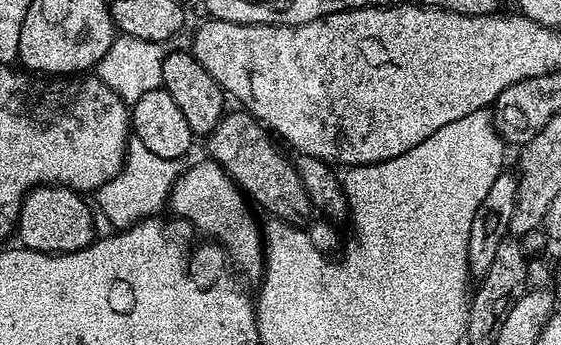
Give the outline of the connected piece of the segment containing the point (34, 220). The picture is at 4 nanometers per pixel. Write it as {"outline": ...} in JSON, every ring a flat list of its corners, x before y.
{"outline":[[44,186,28,192,19,211,18,243,38,252,76,252,85,250,97,238,92,205,87,205,80,193,72,188]]}

